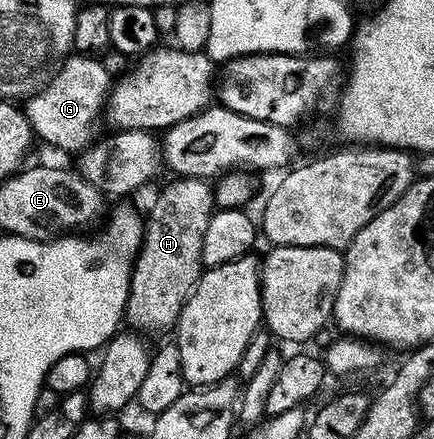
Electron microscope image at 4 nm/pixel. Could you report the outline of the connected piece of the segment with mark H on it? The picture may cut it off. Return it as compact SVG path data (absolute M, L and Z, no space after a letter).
M176 176L175 181L171 181L159 194L155 197L155 202L151 205L151 210L145 213L145 224L143 226L143 246L139 249L138 255L135 257L134 265L130 266L129 273L131 273L131 278L126 282L129 287L129 295L127 296L127 311L125 314L125 321L136 334L148 335L147 333L163 333L166 329L174 330L179 323L179 316L181 311L185 307L185 303L191 298L191 293L197 287L199 282L199 276L203 273L205 268L203 260L201 259L201 242L205 239L205 227L209 227L209 219L212 213L215 212L217 206L215 203L215 191L210 180L201 177L181 177Z

